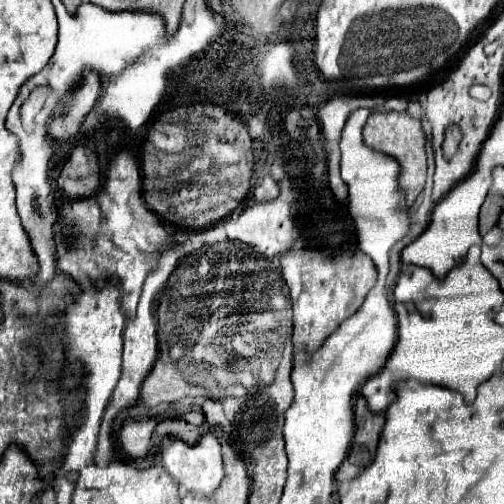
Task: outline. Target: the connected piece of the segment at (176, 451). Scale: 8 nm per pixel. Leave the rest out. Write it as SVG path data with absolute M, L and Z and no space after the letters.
M206 433L196 445L186 445L178 439L166 439L162 443L162 465L164 469L178 481L182 487L186 487L192 493L204 493L206 497L212 497L218 485L224 479L224 463L222 463L222 453L220 453L220 443L212 433Z

